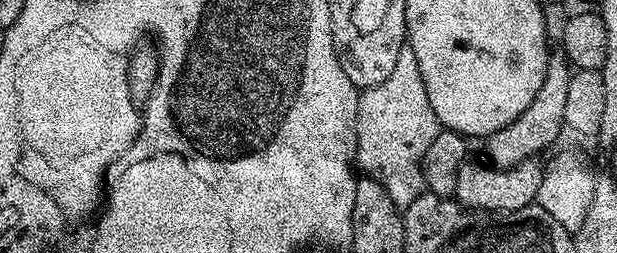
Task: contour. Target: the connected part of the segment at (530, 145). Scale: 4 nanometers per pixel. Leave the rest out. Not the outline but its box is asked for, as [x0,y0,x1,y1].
[487,57,573,170]

